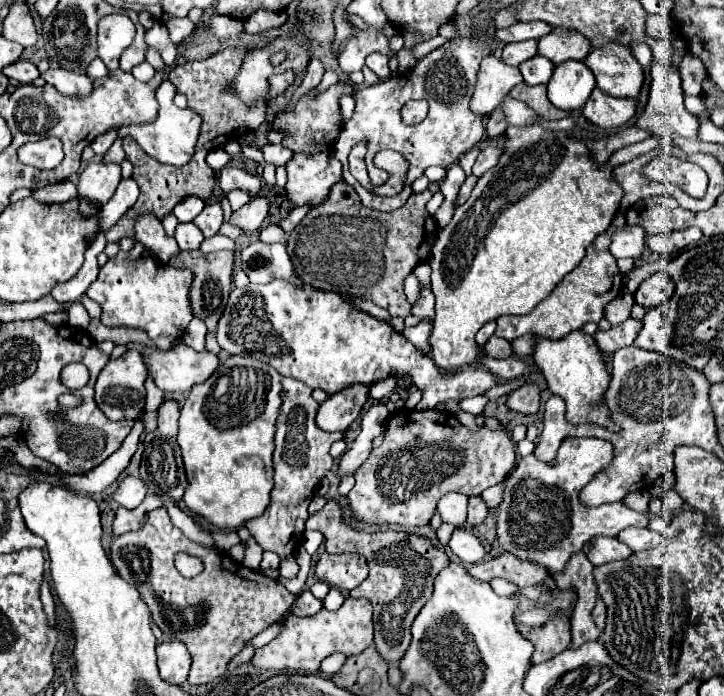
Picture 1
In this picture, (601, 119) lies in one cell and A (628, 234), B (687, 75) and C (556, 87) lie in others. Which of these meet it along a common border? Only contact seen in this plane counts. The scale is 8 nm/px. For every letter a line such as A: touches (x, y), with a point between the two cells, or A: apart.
A: apart
B: apart
C: touches (589, 98)

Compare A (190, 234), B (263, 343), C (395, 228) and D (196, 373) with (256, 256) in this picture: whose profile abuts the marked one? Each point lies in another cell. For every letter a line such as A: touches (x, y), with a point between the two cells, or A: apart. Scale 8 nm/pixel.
A: apart
B: touches (279, 278)
C: touches (294, 266)
D: apart

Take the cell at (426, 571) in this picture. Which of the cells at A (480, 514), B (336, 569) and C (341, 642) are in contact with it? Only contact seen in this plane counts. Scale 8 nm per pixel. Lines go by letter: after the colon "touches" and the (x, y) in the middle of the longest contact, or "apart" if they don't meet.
A: apart
B: touches (363, 558)
C: touches (372, 612)

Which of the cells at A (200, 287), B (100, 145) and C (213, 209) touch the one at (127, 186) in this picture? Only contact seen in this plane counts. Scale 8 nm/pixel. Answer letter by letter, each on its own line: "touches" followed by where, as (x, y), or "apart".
A: apart
B: apart
C: apart

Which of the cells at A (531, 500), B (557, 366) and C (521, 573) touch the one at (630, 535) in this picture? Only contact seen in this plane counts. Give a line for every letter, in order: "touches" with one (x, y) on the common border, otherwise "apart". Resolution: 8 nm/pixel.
A: touches (629, 527)
B: apart
C: apart

